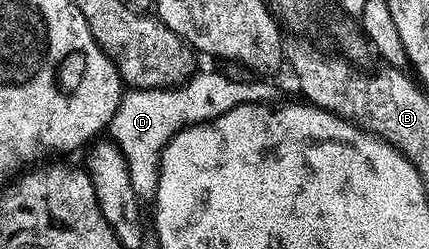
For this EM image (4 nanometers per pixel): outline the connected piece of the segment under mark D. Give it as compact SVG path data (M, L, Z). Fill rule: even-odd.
M197 72L178 87L163 90L128 89L109 125L109 132L128 162L131 184L137 197L152 201L158 190L161 152L179 131L188 126L213 121L231 108L249 103L272 105L282 98L278 88L269 82L231 80L217 72Z

